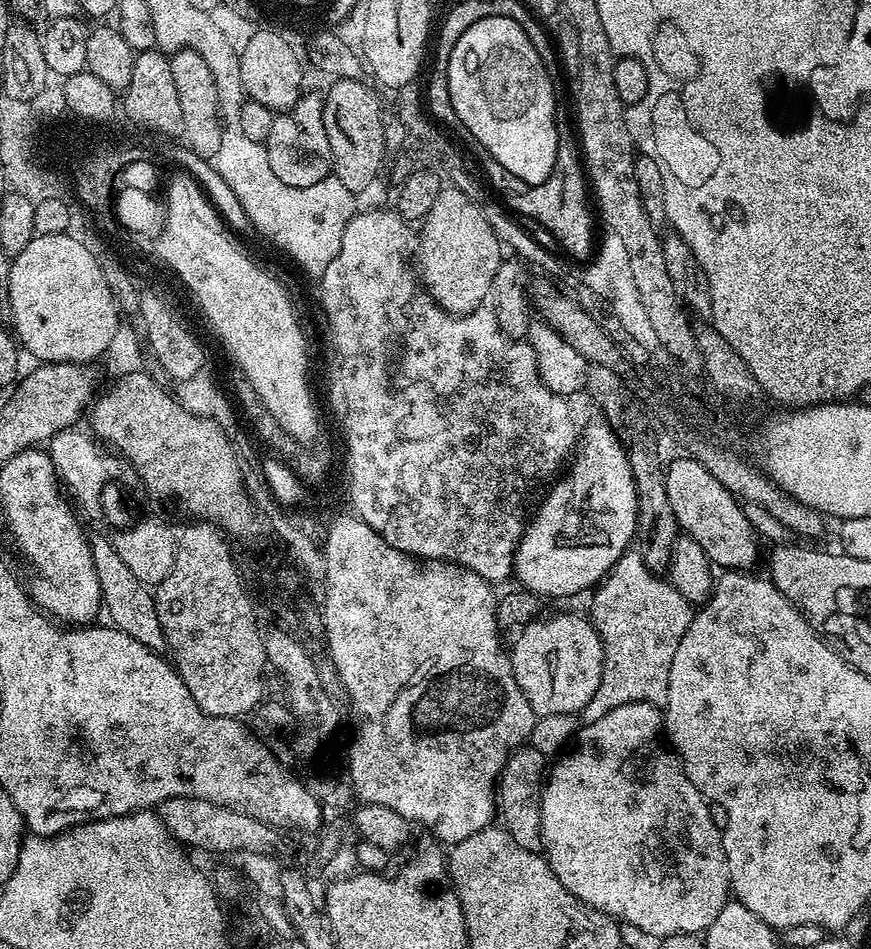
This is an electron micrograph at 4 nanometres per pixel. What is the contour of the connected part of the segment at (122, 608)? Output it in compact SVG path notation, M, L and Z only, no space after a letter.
M102 534L89 535L91 556L94 558L94 566L98 573L98 582L101 601L108 612L111 625L130 634L150 649L152 652L165 653L167 651L167 640L162 630L161 622L157 618L156 602L149 587L145 586L130 570L129 566L122 561L113 541Z

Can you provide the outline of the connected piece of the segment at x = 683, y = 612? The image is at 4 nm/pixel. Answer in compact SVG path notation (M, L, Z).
M636 550L624 553L624 557L612 567L591 596L590 619L604 647L604 669L602 682L598 682L594 698L590 698L590 702L586 702L586 706L578 714L579 719L584 724L598 722L598 718L602 718L602 714L610 714L614 706L626 706L630 702L646 702L657 706L667 704L670 662L674 662L674 650L678 650L678 642L682 642L682 634L686 634L690 626L694 615L693 605L682 598L682 594L678 594L676 587L663 575L651 572Z

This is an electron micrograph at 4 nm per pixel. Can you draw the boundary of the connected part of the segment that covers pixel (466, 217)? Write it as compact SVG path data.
M451 186L441 187L438 198L434 198L434 204L430 206L430 212L424 216L422 227L424 227L424 276L422 272L422 283L424 290L429 292L436 303L442 305L448 312L452 312L456 316L465 316L467 312L473 312L475 308L481 307L488 300L488 291L494 282L494 274L498 274L498 266L502 262L502 245L500 240L495 236L494 230L491 229L490 222L485 216L485 209L475 204L476 201L471 195L460 192L459 189Z

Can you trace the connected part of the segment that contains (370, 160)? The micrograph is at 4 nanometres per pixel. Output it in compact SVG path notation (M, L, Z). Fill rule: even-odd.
M336 78L331 83L328 93L322 96L326 138L330 138L332 155L331 175L336 176L346 190L360 194L363 188L371 186L386 155L382 138L382 107L363 79Z

